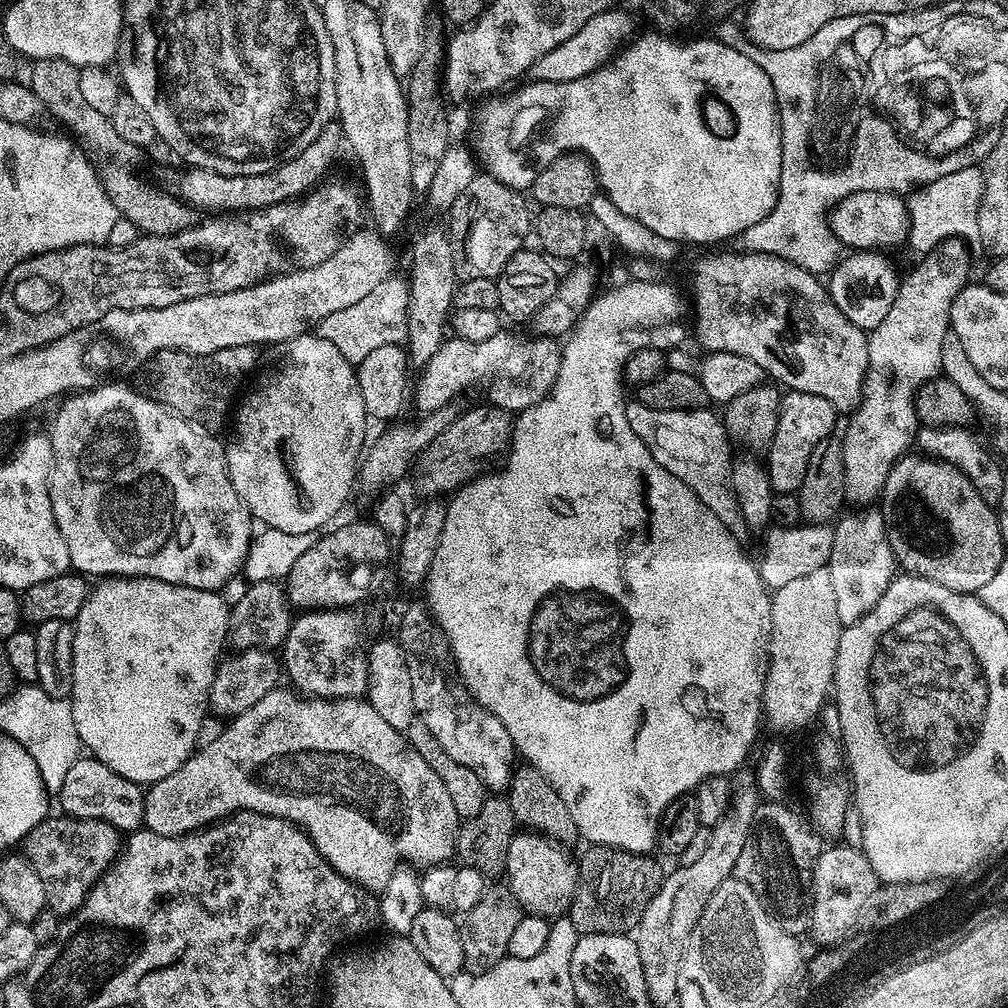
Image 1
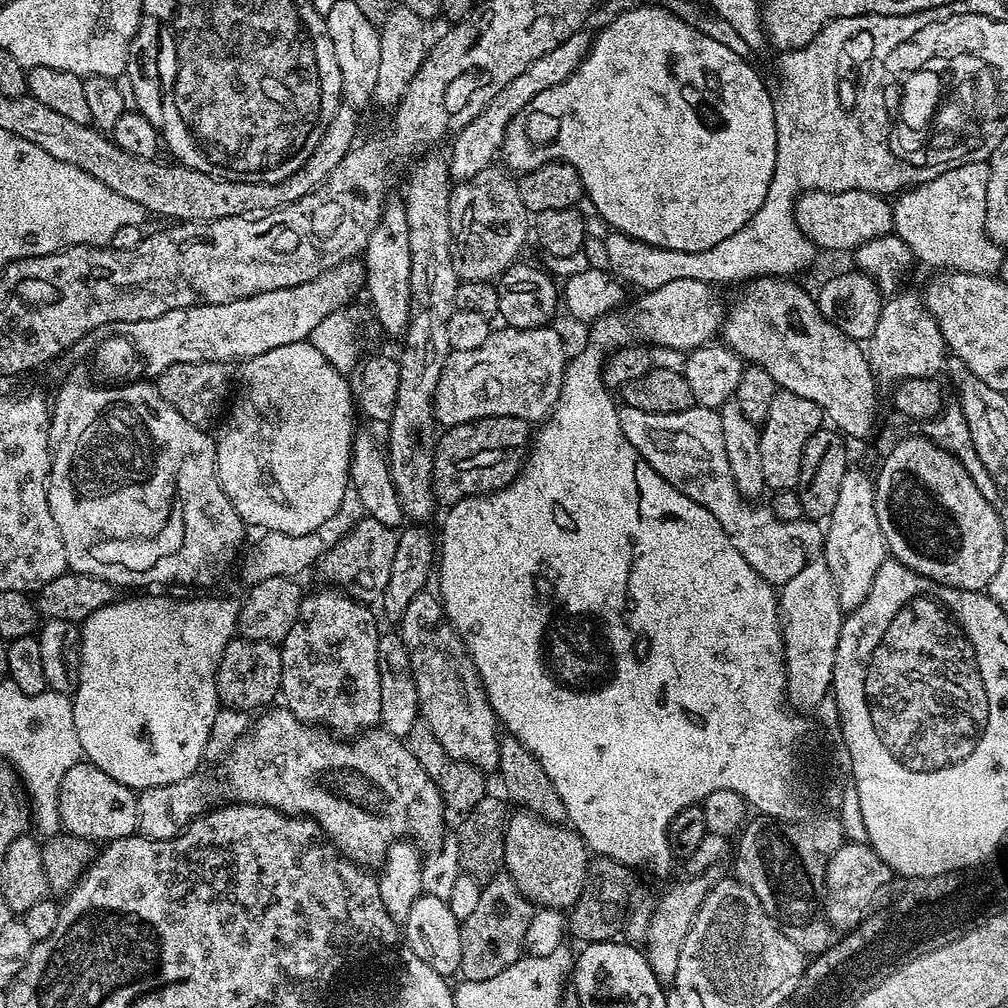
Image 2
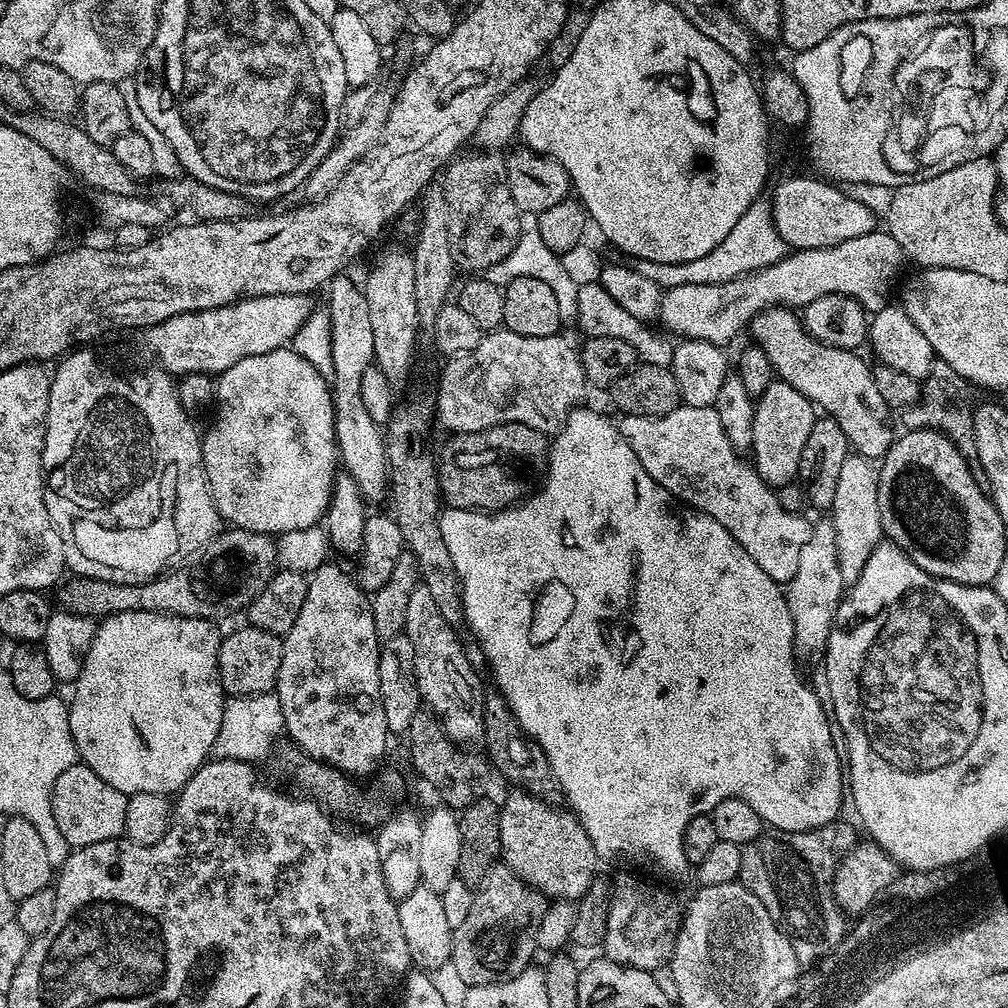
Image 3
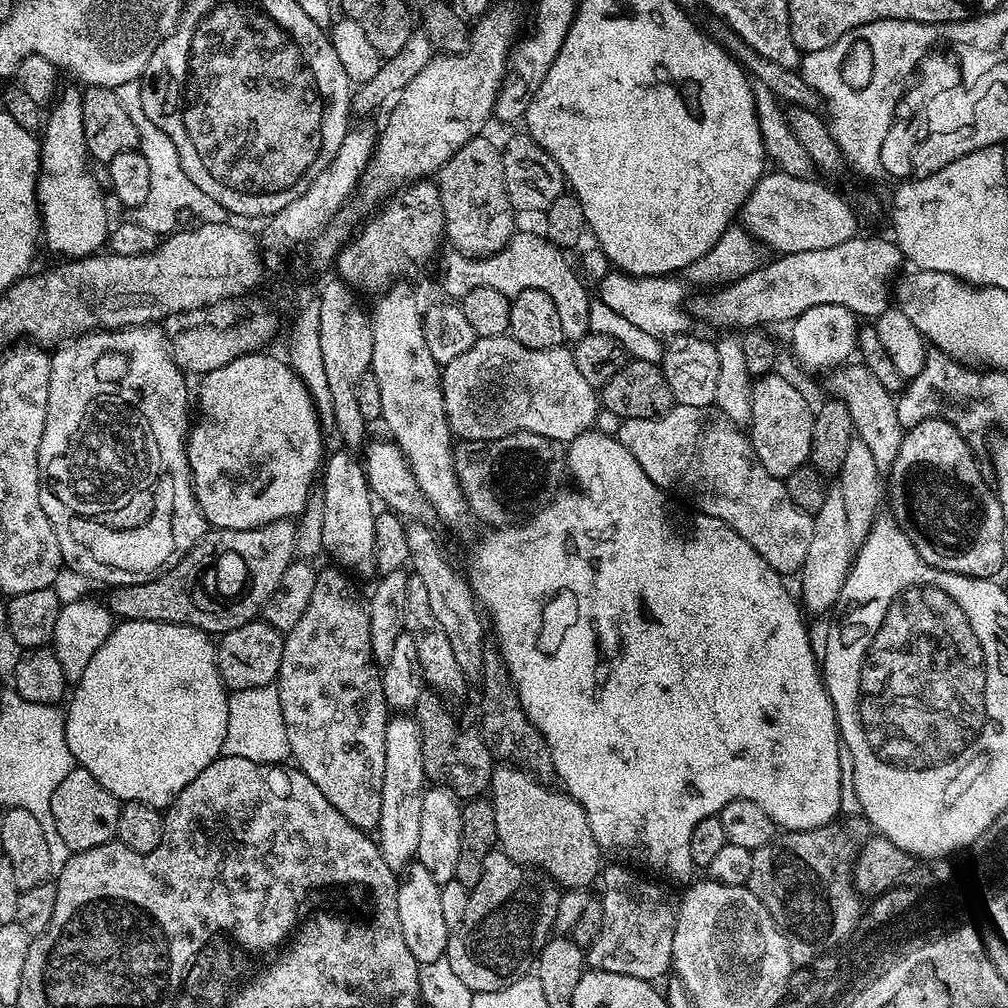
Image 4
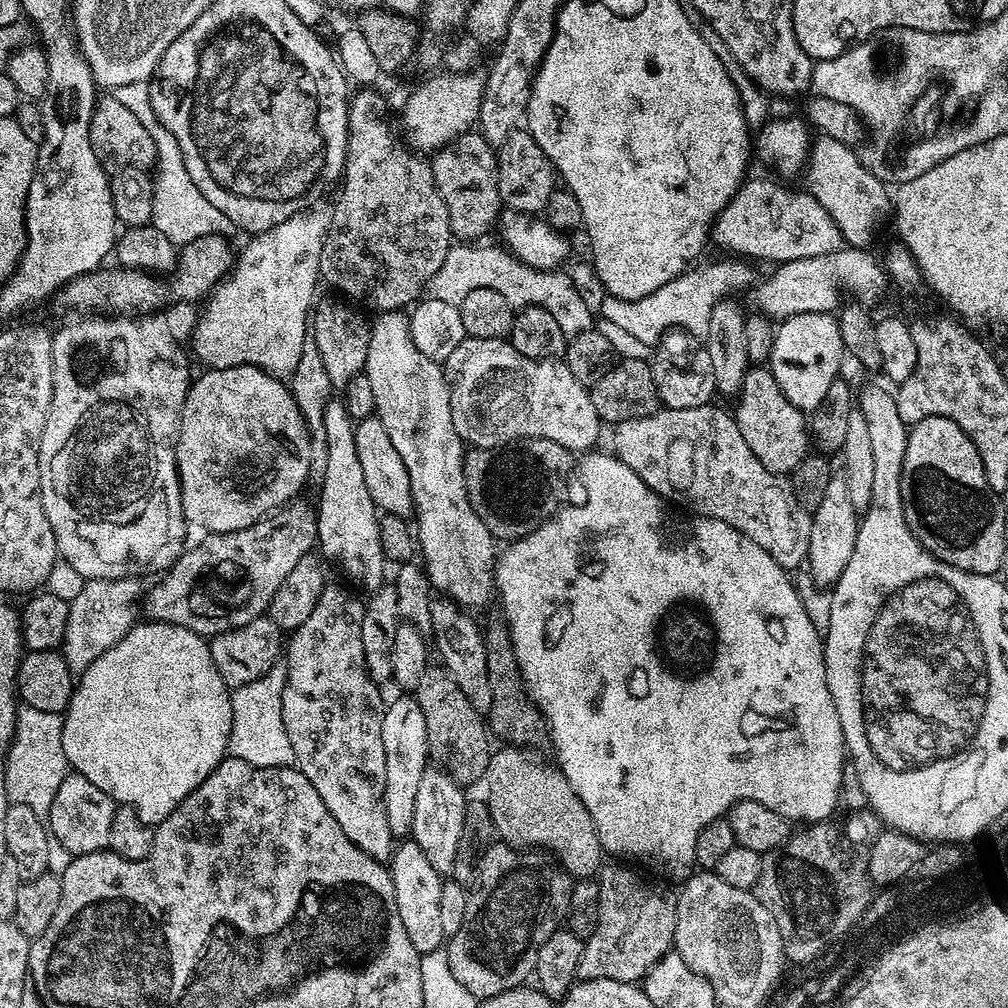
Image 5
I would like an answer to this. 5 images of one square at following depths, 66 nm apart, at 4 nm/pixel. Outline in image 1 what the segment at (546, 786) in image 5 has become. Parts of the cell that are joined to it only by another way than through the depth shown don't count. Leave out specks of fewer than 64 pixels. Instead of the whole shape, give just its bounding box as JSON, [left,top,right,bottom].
[506,830,580,918]

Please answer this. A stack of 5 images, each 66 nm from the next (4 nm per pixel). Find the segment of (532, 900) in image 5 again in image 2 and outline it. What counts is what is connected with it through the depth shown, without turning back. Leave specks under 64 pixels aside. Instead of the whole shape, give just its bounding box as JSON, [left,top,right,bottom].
[459,874,534,980]

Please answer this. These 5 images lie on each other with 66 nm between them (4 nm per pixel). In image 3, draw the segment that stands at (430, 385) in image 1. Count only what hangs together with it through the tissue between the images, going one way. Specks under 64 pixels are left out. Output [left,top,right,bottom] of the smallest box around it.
[434,330,586,434]

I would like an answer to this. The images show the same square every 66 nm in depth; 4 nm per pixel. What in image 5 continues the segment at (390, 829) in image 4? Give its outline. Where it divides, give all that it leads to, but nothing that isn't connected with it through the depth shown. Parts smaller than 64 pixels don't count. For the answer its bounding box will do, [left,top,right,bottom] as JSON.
[382,694,430,838]

